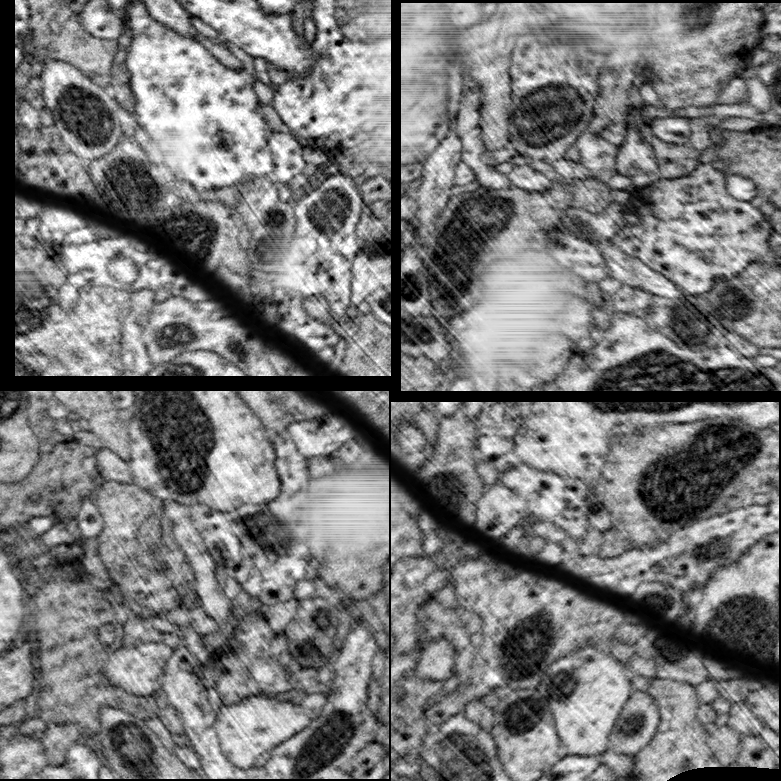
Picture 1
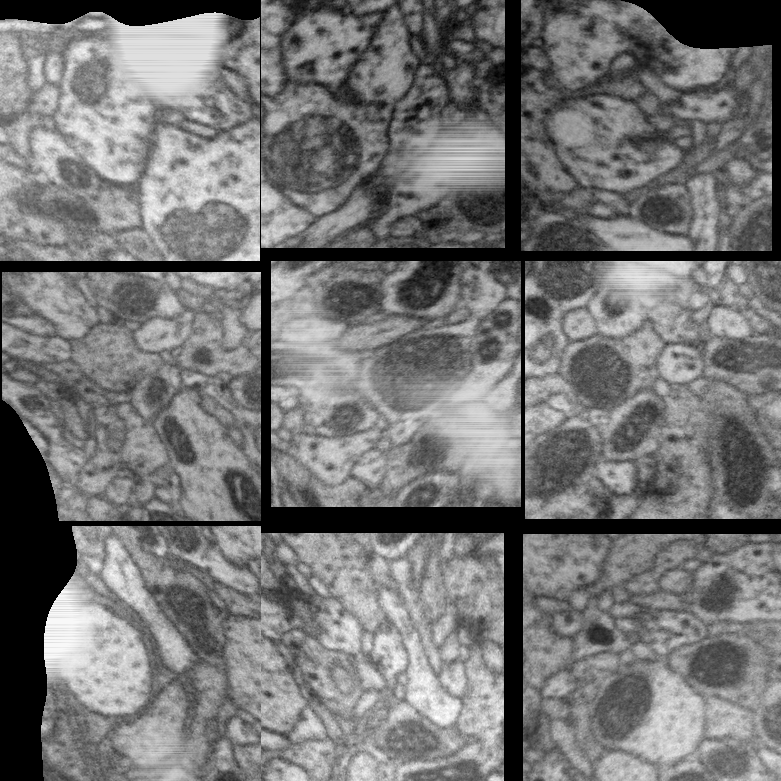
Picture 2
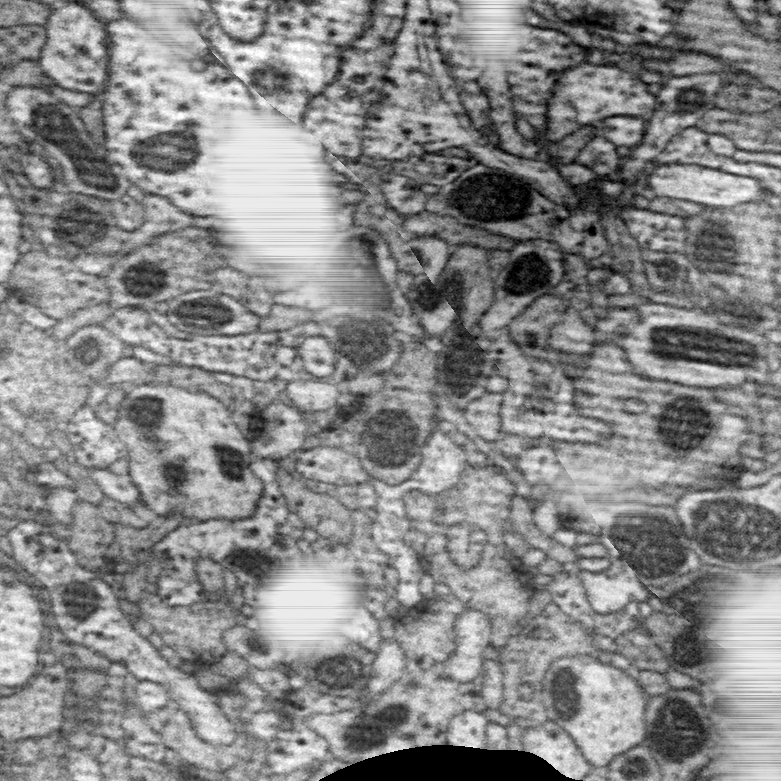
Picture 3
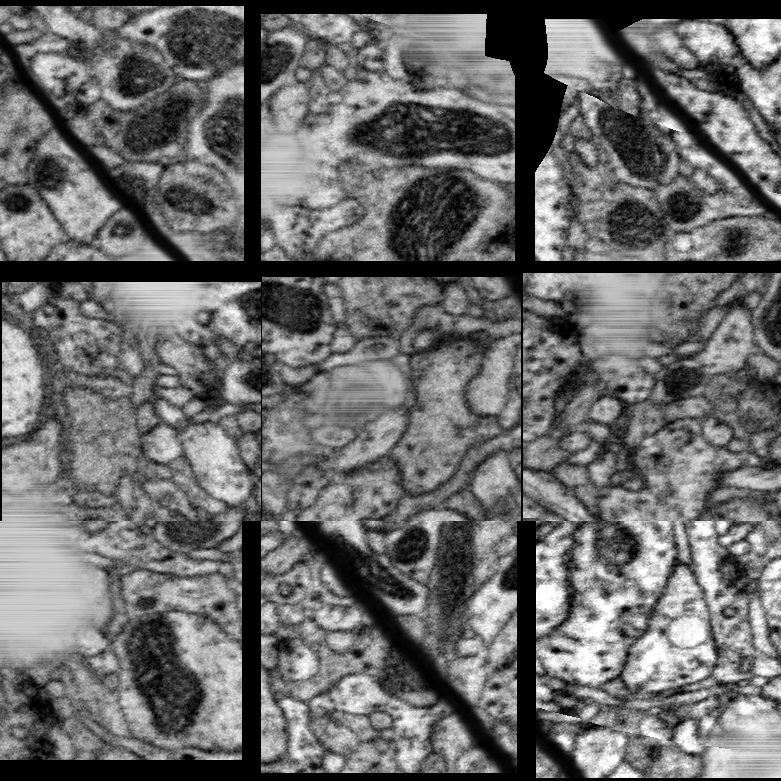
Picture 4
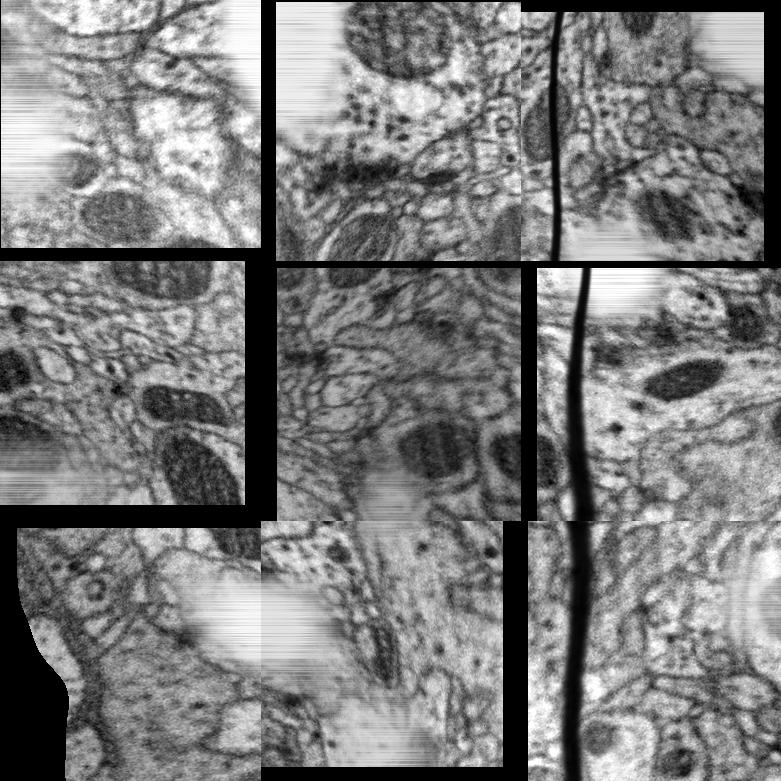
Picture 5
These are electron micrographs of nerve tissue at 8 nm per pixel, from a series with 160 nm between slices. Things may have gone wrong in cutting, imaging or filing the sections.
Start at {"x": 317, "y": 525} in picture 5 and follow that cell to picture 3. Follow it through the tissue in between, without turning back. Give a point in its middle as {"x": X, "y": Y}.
{"x": 264, "y": 551}

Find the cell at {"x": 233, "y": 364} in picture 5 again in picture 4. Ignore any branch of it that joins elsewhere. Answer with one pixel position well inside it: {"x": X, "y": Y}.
{"x": 146, "y": 593}

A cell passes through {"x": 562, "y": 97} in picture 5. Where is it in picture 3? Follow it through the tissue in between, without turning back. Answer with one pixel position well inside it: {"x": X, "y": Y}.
{"x": 534, "y": 58}

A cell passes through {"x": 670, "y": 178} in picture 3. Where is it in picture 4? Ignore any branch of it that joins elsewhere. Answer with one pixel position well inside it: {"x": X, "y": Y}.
{"x": 769, "y": 481}

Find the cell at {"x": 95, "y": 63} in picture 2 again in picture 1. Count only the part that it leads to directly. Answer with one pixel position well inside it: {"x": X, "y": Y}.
{"x": 98, "y": 18}

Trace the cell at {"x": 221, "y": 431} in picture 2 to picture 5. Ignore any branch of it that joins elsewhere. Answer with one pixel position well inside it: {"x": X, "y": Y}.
{"x": 201, "y": 481}

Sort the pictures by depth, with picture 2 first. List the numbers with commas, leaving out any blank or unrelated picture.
2, 3, 4, 1, 5

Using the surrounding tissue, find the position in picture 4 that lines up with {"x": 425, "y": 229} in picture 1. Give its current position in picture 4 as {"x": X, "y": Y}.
{"x": 711, "y": 757}

